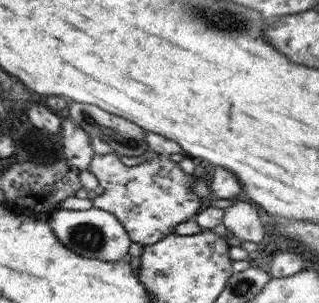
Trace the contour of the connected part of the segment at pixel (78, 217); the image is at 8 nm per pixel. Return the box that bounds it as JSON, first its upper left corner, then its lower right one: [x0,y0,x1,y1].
[45,207,132,260]

